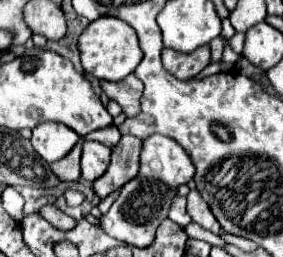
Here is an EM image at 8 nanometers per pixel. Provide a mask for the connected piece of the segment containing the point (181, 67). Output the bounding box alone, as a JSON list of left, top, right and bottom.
[161,45,211,79]

